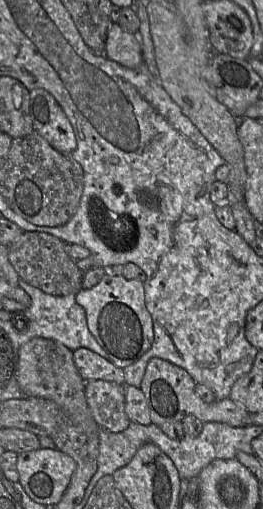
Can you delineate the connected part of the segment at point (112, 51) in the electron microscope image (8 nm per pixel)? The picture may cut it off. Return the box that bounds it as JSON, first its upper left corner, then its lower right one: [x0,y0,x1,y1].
[105,22,144,69]

